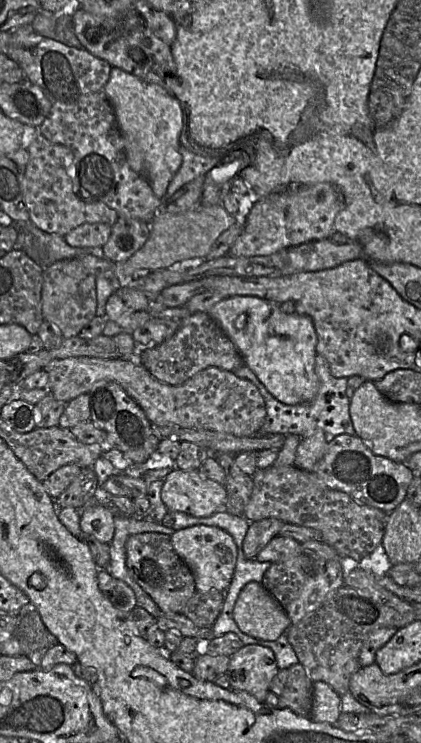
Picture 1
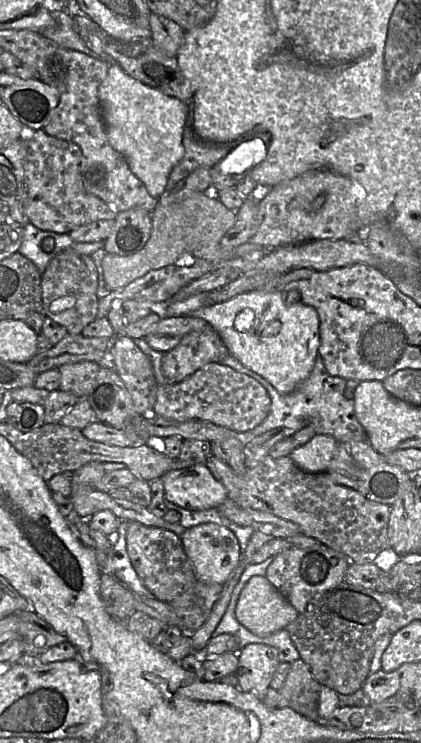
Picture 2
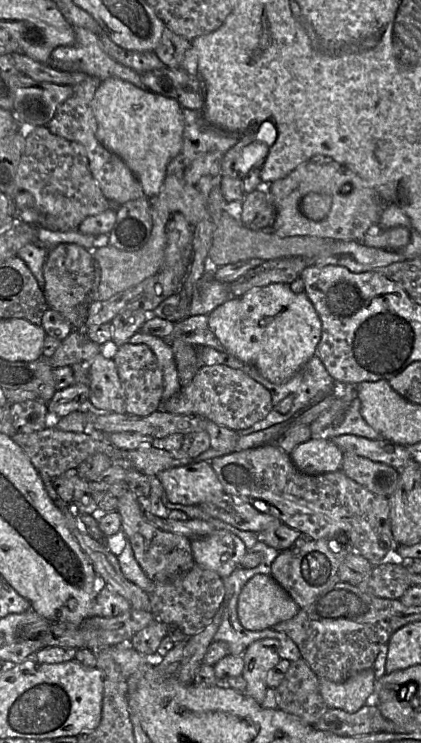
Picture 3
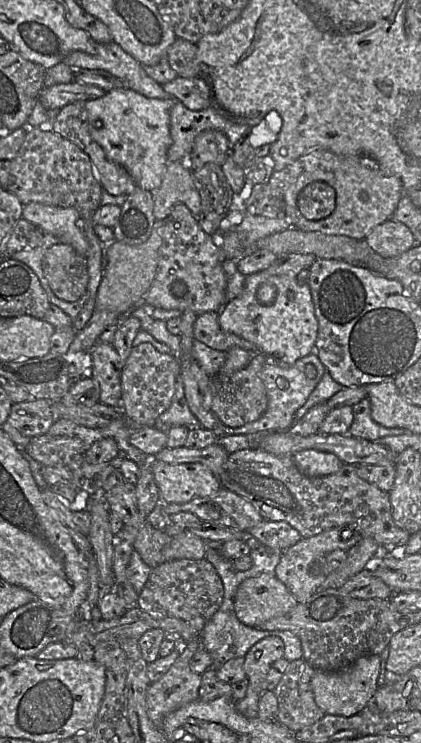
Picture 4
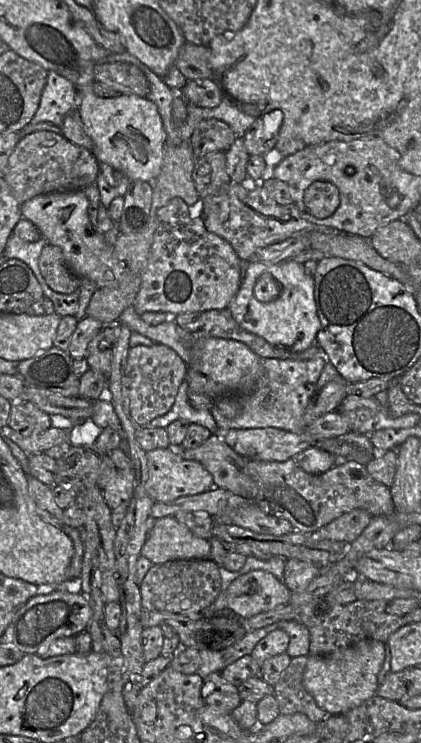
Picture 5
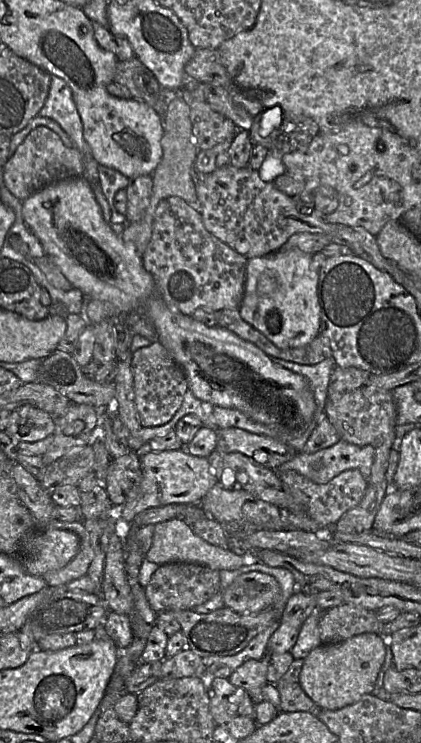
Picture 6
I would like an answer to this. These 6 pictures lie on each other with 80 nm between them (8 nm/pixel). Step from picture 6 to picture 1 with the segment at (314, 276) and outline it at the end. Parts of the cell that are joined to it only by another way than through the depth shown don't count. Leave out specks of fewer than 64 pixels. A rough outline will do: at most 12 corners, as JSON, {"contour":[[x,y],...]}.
{"contour":[[255,296],[206,312],[279,402],[312,401],[313,320]]}

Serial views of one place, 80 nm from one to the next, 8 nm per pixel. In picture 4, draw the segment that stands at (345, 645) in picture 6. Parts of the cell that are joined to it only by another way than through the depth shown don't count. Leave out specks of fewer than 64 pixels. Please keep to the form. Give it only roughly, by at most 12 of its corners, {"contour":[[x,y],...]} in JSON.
{"contour":[[380,655],[344,670],[314,671],[325,714],[350,717],[374,699]]}

